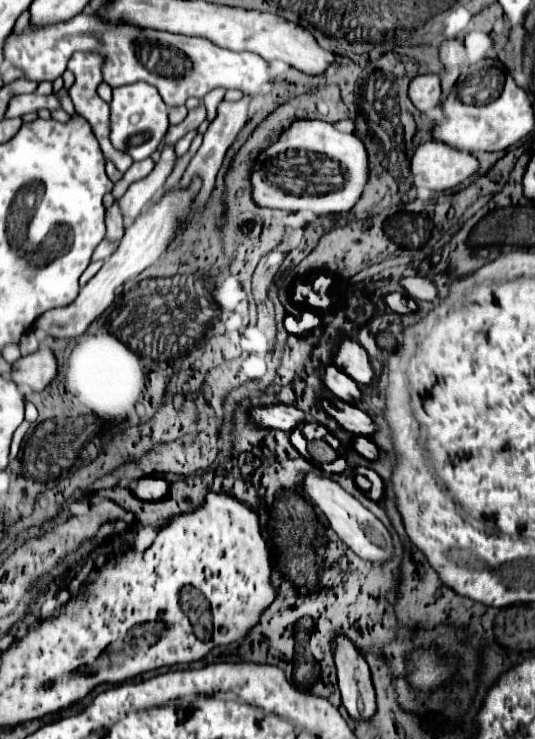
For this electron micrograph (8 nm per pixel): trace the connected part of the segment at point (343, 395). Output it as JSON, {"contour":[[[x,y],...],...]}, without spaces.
{"contour":[[[329,366],[321,372],[321,378],[325,382],[325,386],[343,402],[349,404],[361,404],[361,390],[355,384],[355,380],[351,380],[345,372],[341,372],[337,366]]]}

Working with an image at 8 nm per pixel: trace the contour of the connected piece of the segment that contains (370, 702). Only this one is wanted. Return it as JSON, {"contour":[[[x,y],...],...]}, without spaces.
{"contour":[[[335,638],[333,654],[339,674],[339,690],[343,706],[347,708],[351,718],[369,722],[377,712],[369,664],[361,656],[361,652],[353,648],[349,638]]]}

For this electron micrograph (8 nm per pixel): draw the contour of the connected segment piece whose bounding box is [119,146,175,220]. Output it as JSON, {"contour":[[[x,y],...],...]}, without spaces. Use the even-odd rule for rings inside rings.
{"contour":[[[169,146],[161,152],[161,162],[155,164],[153,172],[147,178],[143,178],[127,188],[127,192],[119,200],[125,220],[137,218],[141,214],[141,210],[147,208],[147,204],[155,198],[155,194],[161,192],[167,176],[173,170],[173,164],[175,164],[175,152],[173,152],[173,146]]]}

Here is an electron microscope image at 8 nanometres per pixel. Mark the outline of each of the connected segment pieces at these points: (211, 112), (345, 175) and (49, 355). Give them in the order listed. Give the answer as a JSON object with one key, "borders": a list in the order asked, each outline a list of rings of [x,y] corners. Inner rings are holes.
{"borders":[[[[215,88],[215,90],[211,90],[211,92],[205,96],[203,104],[205,104],[205,108],[207,108],[207,122],[213,122],[213,118],[217,116],[217,106],[219,106],[219,102],[223,100],[223,96],[225,96],[225,90],[223,90],[223,88]]],[[[297,120],[285,140],[261,152],[251,172],[253,200],[281,210],[311,210],[317,214],[349,212],[369,182],[369,152],[355,134],[345,134],[323,120]],[[265,162],[265,166],[263,166]]],[[[41,346],[35,354],[23,356],[13,364],[11,380],[17,386],[29,386],[31,390],[45,390],[59,374],[59,364],[51,348]]]]}

